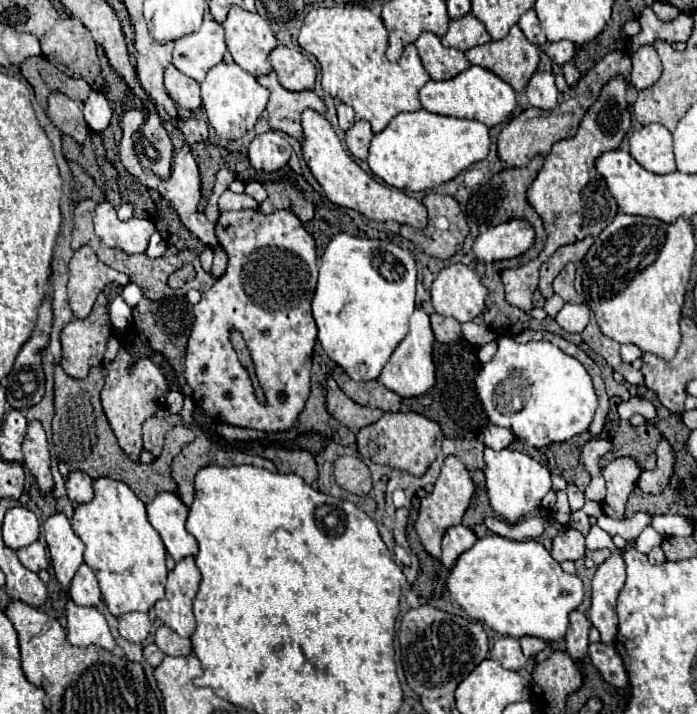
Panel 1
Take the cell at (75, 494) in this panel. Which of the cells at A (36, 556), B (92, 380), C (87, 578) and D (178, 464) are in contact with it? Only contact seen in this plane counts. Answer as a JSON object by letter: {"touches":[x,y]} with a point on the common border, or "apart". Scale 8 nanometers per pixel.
{"A":"apart","B":{"touches":[82,471]},"C":"apart","D":"apart"}

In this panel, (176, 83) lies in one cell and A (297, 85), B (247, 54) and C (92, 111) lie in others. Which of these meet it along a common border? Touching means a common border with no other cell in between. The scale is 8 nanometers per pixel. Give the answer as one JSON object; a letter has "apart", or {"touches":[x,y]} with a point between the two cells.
{"A":"apart","B":"apart","C":"apart"}

